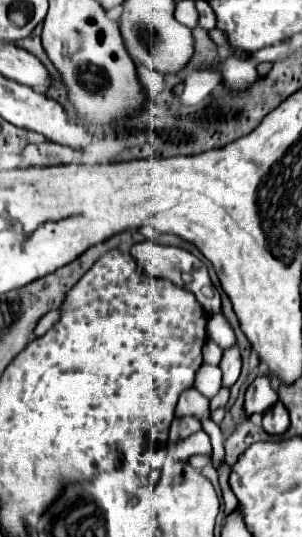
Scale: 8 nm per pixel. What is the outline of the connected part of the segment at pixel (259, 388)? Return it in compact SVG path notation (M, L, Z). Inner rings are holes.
M260 375L254 379L254 383L248 387L246 391L246 401L244 401L244 409L246 415L252 413L264 413L268 411L274 403L278 401L278 393L270 383L268 375Z

